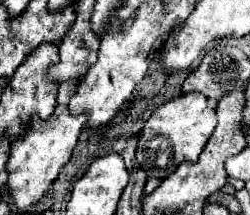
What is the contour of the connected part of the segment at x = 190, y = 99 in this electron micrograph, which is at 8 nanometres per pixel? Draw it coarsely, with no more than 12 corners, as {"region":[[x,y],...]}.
{"region":[[203,93],[159,105],[137,163],[163,179],[195,163],[217,125]]}

